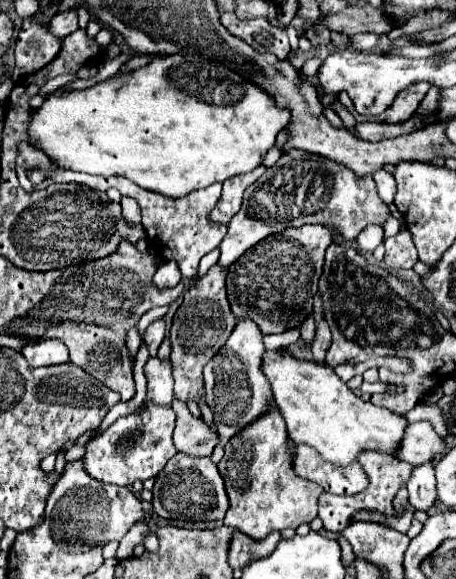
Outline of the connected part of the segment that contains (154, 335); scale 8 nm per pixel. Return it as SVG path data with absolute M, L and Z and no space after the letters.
M159 318L153 324L149 324L149 328L145 330L145 342L149 346L151 356L157 356L157 348L163 342L163 338L165 338L165 320Z

